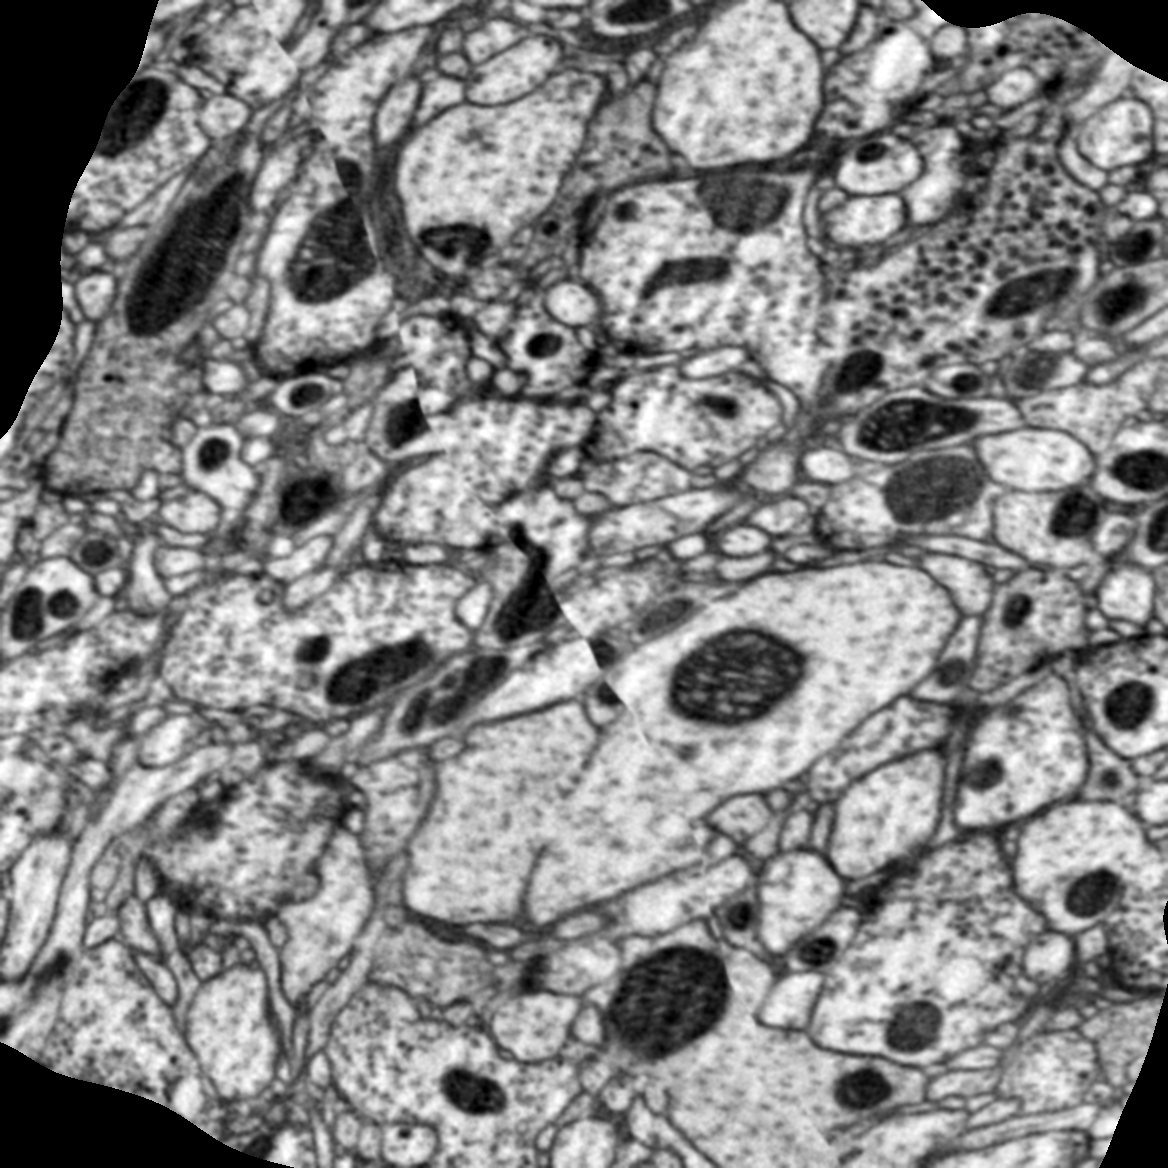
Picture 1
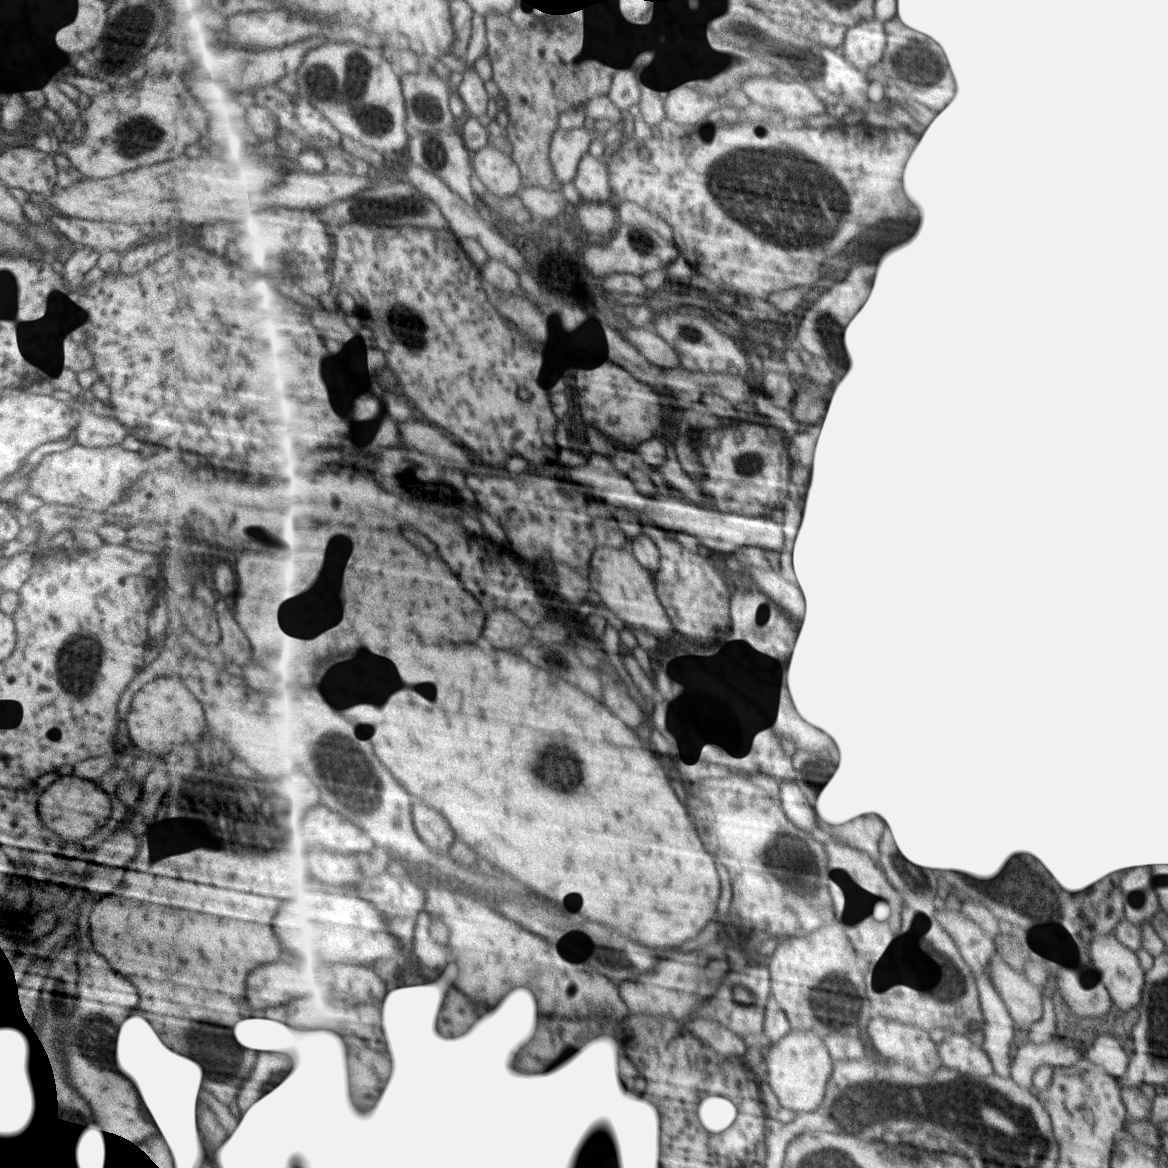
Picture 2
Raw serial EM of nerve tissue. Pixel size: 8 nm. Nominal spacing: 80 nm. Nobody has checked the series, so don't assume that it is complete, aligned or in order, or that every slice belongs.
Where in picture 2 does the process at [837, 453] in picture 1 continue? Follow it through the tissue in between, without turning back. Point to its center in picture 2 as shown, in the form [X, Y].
[801, 812]

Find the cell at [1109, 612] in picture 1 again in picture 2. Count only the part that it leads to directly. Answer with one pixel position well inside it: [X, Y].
[800, 1066]

